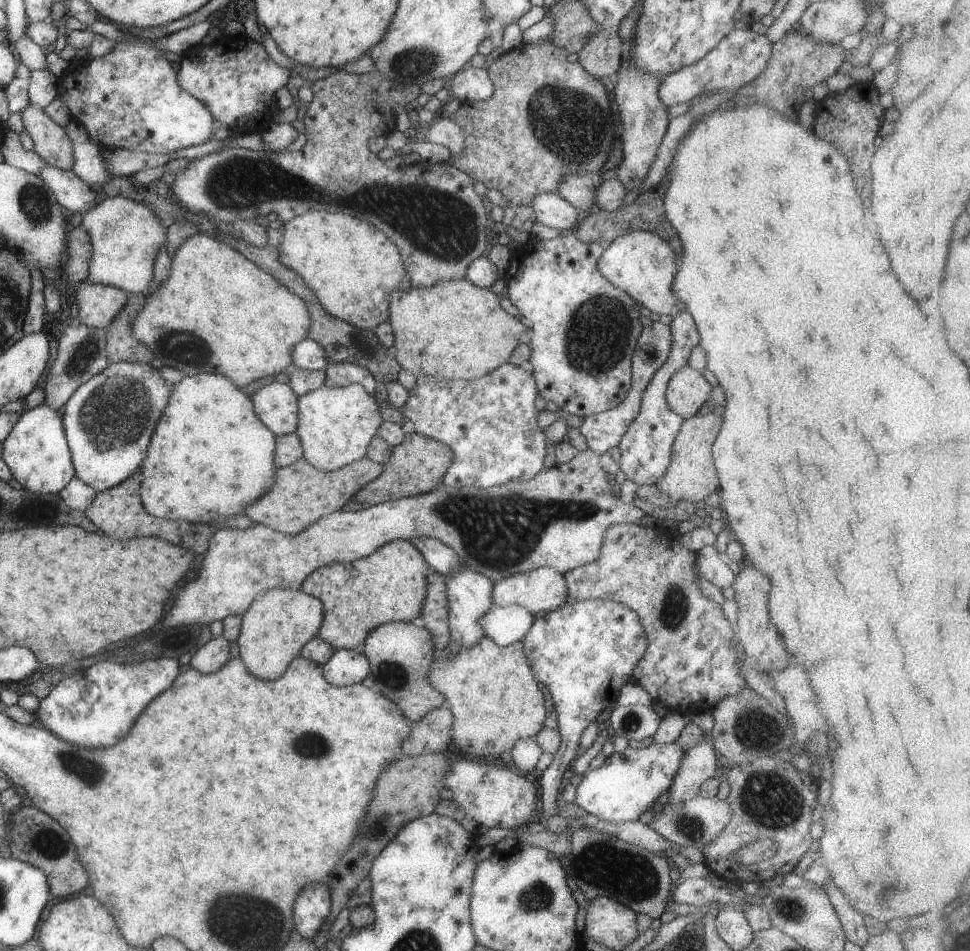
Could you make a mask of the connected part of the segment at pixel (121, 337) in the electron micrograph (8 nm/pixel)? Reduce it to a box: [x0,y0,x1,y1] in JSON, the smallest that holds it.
[104,294,153,363]

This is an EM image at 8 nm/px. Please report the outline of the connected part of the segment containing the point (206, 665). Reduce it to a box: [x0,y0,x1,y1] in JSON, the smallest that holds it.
[188,636,230,674]

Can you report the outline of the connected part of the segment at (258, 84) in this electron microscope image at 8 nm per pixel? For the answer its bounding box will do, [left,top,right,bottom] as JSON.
[176,33,292,134]

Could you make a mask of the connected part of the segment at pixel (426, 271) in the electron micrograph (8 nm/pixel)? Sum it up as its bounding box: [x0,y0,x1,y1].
[169,68,488,288]

